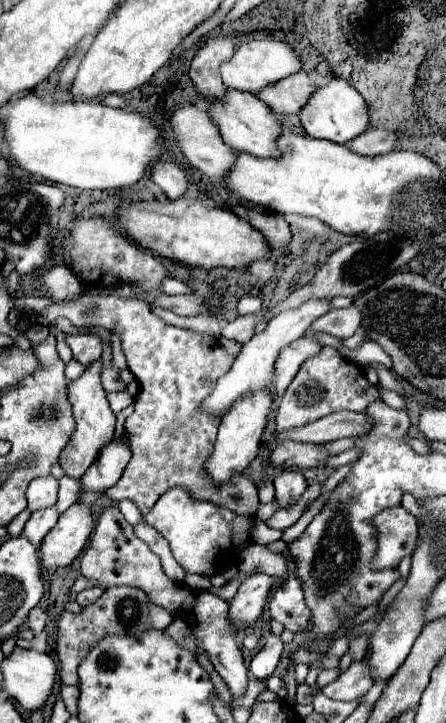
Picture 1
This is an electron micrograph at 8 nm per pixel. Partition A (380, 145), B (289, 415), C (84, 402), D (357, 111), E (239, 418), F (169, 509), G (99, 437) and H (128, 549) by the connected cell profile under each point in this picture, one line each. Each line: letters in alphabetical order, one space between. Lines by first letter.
A
B
C G
D
E
F
H

